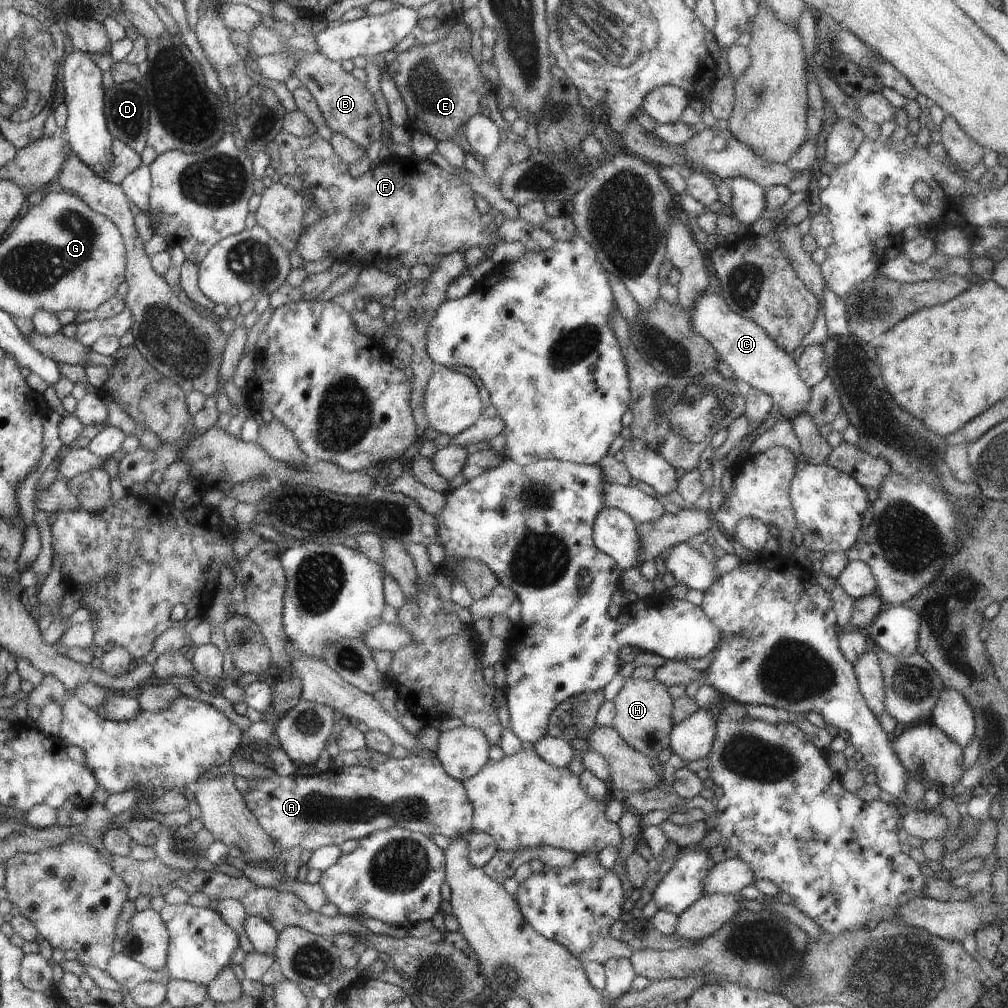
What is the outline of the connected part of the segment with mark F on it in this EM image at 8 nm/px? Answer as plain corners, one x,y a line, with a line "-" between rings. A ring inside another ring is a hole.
282,131
276,135
276,138
272,142
267,144
265,151
271,158
270,165
274,167
276,178
282,177
284,174
299,176
299,178
303,180
303,188
307,192
308,198
311,200
310,205
317,205
322,211
322,216
317,224
308,226
299,236
296,251
305,261
319,261
322,260
322,258
326,258
326,256
333,256
335,258
334,262
343,261
344,263
349,263
352,266
357,265
361,269
364,269
376,265
377,261
380,261
381,259
391,258
396,264
403,264
409,269
416,264
428,264
428,266
432,266
432,269
434,270
435,266
447,254
453,252
464,254
466,250
470,250
470,248
474,248
474,246
478,246
478,248
483,249
485,252
489,252
490,249
494,247
493,233
482,223
482,220
480,219
482,218
482,215
474,205
473,188
468,183
463,182
460,177
454,176
441,169
429,159
418,159
413,156
397,156
395,159
384,160
382,163
373,165
368,172
365,172
362,176
356,177
350,173
350,166
339,157
338,152
336,152
331,143
317,134
311,137
302,138

